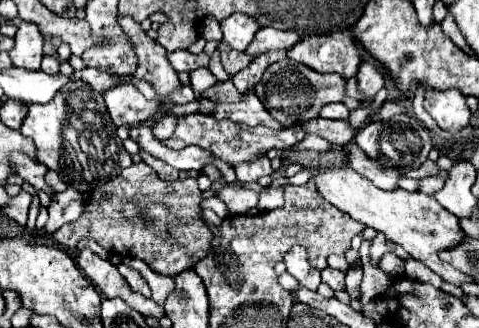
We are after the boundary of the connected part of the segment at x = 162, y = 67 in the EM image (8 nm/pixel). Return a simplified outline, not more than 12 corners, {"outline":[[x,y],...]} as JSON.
{"outline":[[131,16],[119,26],[135,48],[135,76],[161,96],[181,86],[167,50],[145,34]]}

